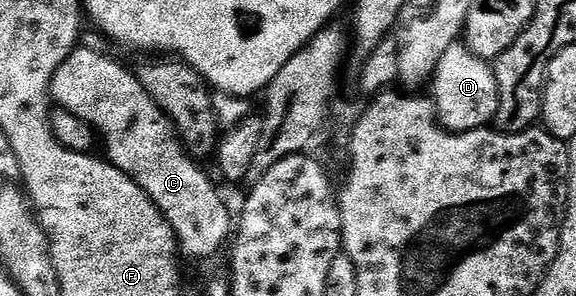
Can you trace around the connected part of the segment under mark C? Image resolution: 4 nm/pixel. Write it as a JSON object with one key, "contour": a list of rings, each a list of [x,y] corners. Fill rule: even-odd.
{"contour":[[[79,46],[50,83],[53,103],[90,125],[106,147],[105,159],[132,178],[172,226],[183,257],[210,260],[232,236],[230,212],[199,161],[182,146],[173,124],[152,102],[137,75],[110,56]]]}

